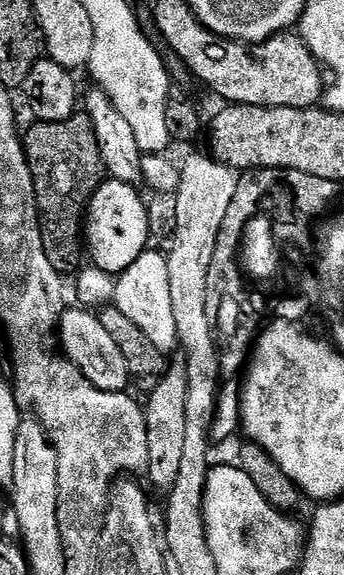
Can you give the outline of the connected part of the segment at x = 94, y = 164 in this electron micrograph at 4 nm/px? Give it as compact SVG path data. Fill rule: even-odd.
M86 114L69 116L64 122L34 122L24 132L24 147L30 157L30 167L34 170L34 185L38 190L38 211L42 217L42 237L44 252L48 254L48 262L56 266L63 274L77 273L84 261L84 217L90 206L94 191L102 185L107 175L106 166L102 162L100 146L97 144L96 130L90 117Z

